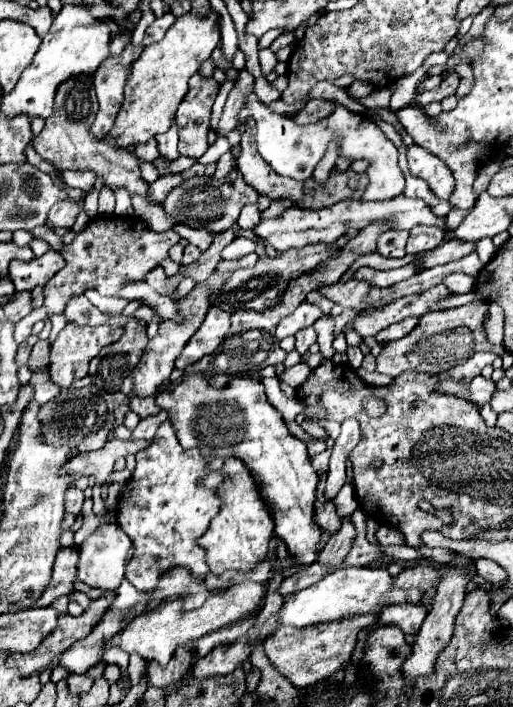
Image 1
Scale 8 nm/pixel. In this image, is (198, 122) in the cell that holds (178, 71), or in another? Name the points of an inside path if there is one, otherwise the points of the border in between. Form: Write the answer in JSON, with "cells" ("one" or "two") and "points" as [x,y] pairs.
{"cells":"two","points":[[175,124],[177,109],[179,108],[181,101],[185,98],[185,95],[188,92],[189,79],[197,73]]}

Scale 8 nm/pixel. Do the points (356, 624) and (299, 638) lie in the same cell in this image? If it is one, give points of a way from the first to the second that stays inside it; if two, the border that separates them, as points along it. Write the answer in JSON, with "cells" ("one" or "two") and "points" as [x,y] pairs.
{"cells":"one","points":[[341,635]]}

